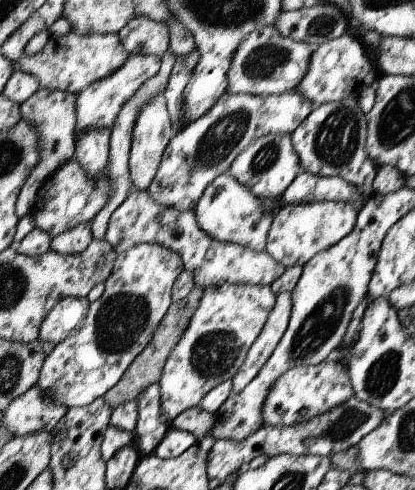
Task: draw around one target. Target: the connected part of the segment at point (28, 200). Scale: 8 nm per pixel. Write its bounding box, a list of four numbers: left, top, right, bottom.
[16,90,77,219]

